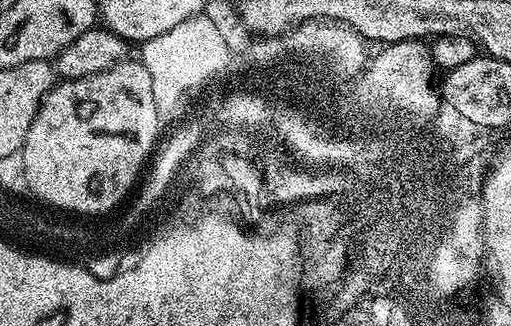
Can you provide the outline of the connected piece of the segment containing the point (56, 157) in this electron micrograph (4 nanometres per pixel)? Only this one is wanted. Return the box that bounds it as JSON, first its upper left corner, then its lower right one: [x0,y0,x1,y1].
[21,60,161,211]

